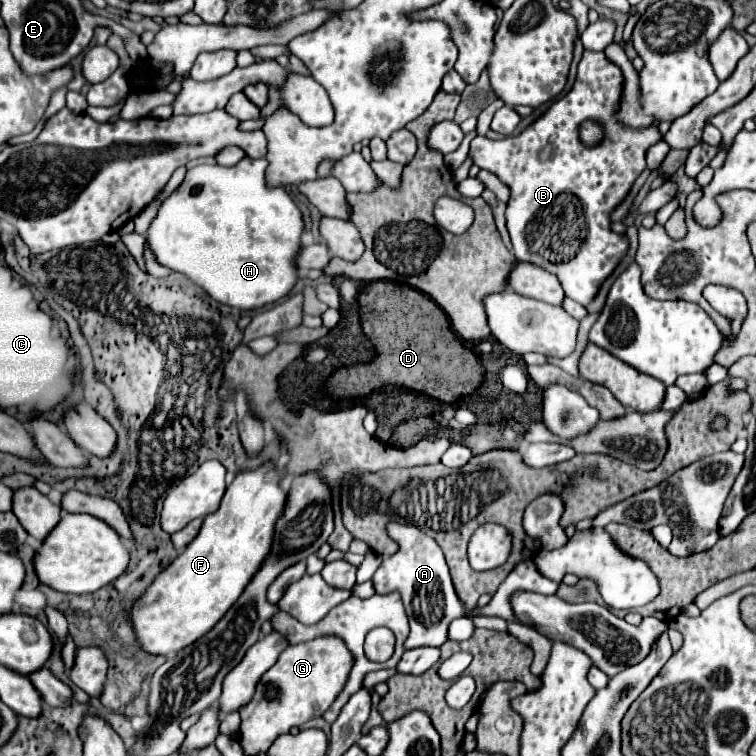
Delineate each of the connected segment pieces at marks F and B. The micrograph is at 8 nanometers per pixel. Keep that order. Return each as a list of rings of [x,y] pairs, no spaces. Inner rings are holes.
[[[268,460],[256,470],[242,470],[226,488],[222,504],[204,518],[200,534],[134,604],[132,624],[140,646],[150,654],[172,654],[210,632],[234,606],[262,562],[268,558],[274,528],[288,504],[288,490],[280,486],[282,474]]]
[[[584,52],[578,64],[578,78],[574,82],[574,88],[564,98],[556,100],[534,124],[530,124],[522,134],[508,136],[502,140],[488,140],[486,136],[476,136],[468,152],[472,164],[476,164],[480,170],[496,174],[510,188],[506,222],[514,244],[514,256],[522,262],[536,264],[546,272],[558,276],[560,282],[564,282],[566,296],[584,306],[588,306],[596,298],[604,280],[616,270],[616,266],[628,252],[630,246],[628,236],[616,234],[610,228],[612,224],[610,214],[626,198],[634,180],[646,168],[644,158],[648,148],[658,140],[662,140],[662,134],[658,132],[656,126],[624,128],[618,124],[614,114],[616,104],[620,100],[620,92],[622,92],[620,68],[610,60],[606,60],[604,52]],[[586,120],[598,122],[606,130],[606,136],[596,146],[586,146],[578,138],[578,128]]]

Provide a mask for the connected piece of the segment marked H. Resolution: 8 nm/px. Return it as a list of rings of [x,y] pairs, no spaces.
[[[244,156],[238,164],[228,168],[212,164],[188,170],[182,184],[160,206],[146,234],[160,264],[184,274],[220,304],[238,310],[256,310],[272,304],[288,296],[298,282],[294,260],[302,248],[300,236],[304,234],[304,218],[282,186],[268,186],[266,168],[266,158]]]

